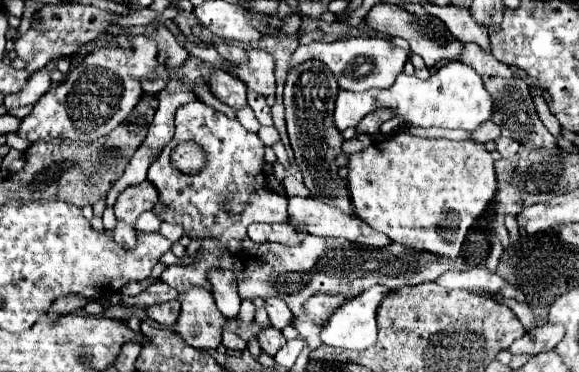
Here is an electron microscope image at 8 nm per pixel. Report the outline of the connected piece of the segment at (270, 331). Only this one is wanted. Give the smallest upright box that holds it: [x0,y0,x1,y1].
[257,327,285,355]

